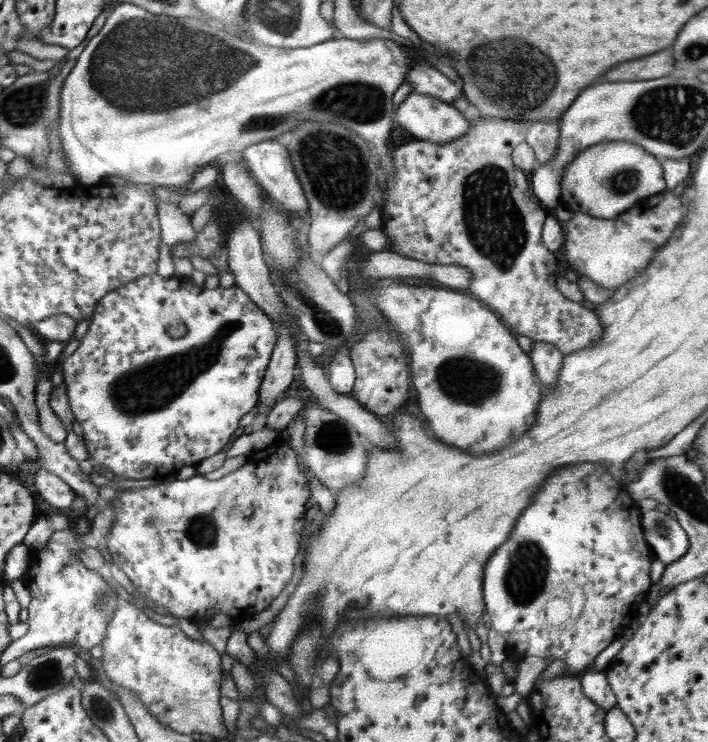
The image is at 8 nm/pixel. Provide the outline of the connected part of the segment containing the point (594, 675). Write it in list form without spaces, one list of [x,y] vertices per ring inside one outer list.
[[[587,669],[579,675],[582,693],[592,700],[604,713],[612,711],[617,706],[617,700],[612,693],[612,688],[606,680],[605,670]]]

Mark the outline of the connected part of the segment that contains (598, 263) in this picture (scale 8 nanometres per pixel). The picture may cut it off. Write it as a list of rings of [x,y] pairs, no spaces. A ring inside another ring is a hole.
[[[666,190],[636,201],[634,206],[614,219],[595,218],[582,211],[576,211],[572,218],[562,223],[565,234],[563,246],[566,250],[566,260],[579,278],[587,278],[603,288],[616,290],[628,280],[637,278],[646,269],[646,265],[650,263],[648,260],[657,255],[659,248],[666,243],[667,238],[670,238],[674,226],[682,220],[682,216],[684,216],[684,210],[682,210],[682,203],[679,199],[679,191]]]

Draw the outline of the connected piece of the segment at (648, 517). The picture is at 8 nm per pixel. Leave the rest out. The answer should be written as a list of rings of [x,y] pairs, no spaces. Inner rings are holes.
[[[658,509],[641,513],[644,540],[657,560],[665,565],[682,557],[690,542],[680,523]]]

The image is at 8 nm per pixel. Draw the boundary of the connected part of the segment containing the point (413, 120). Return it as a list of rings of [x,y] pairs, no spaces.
[[[412,91],[397,107],[394,122],[406,132],[410,132],[418,141],[446,143],[462,137],[470,129],[468,120],[453,104],[442,102],[439,98],[430,95]]]

